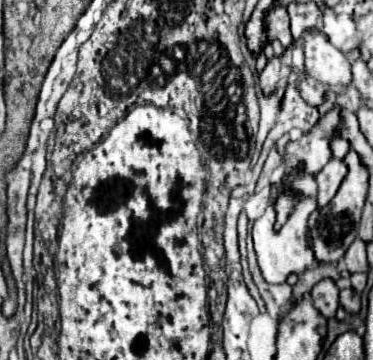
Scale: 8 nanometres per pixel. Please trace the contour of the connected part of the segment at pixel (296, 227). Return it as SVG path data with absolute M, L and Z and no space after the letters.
M302 198L296 206L294 212L290 214L288 222L282 226L280 232L274 232L274 200L266 208L264 216L254 222L252 226L252 240L254 240L254 252L258 258L258 266L262 272L262 278L268 284L282 284L288 274L296 272L298 276L312 266L312 252L306 244L306 234L308 234L308 216L318 208L314 198Z

